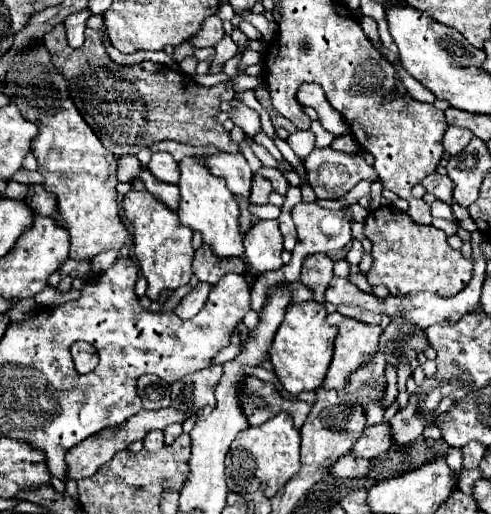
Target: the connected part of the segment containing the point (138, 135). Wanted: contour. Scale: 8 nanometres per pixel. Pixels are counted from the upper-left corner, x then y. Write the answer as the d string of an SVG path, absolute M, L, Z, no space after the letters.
M56 24L44 36L44 42L54 56L54 64L70 80L70 96L80 114L114 156L138 154L142 148L160 140L176 140L190 146L212 144L222 152L240 152L242 142L234 144L230 132L216 120L228 82L206 88L170 66L154 62L120 66L106 54L100 34L90 28L78 50L68 46L64 24Z

